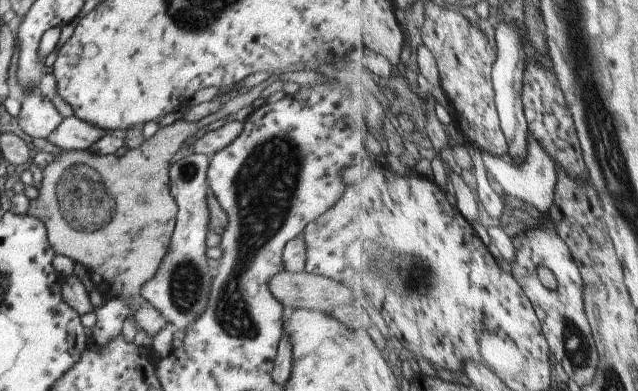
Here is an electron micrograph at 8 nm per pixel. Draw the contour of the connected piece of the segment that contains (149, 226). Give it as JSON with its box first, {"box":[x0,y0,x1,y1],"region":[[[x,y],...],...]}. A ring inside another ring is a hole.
{"box":[29,88,254,325],"region":[[[252,88],[243,95],[233,94],[228,103],[224,102],[215,113],[194,124],[188,124],[181,119],[171,126],[159,129],[152,141],[144,143],[138,149],[128,151],[128,155],[124,157],[90,155],[88,150],[70,151],[56,155],[57,160],[44,169],[42,187],[38,190],[40,195],[37,199],[30,200],[29,215],[43,222],[49,245],[56,254],[68,257],[86,267],[92,284],[102,296],[108,299],[122,299],[129,304],[127,318],[135,325],[135,314],[145,303],[142,295],[143,286],[155,277],[160,263],[168,252],[175,229],[178,207],[168,189],[170,161],[173,155],[184,143],[188,144],[194,140],[200,134],[198,129],[201,127],[216,126],[228,115],[235,115],[240,109],[252,106],[254,102],[252,97],[254,97]],[[110,195],[112,195],[112,213],[108,213],[108,217],[92,217],[92,225],[88,225],[88,221],[78,221],[80,217],[84,219],[88,215],[76,213],[74,205],[110,205]]]}

